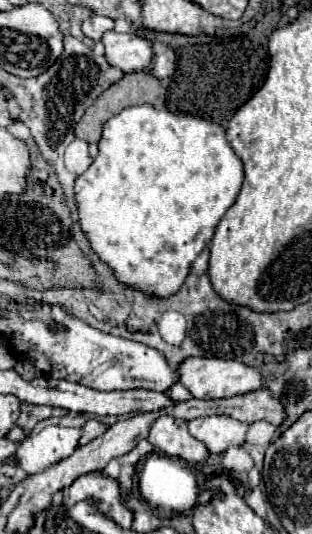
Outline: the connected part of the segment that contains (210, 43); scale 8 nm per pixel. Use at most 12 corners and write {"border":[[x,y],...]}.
{"border":[[136,33],[170,45],[172,113],[220,125],[266,79],[254,35]]}

